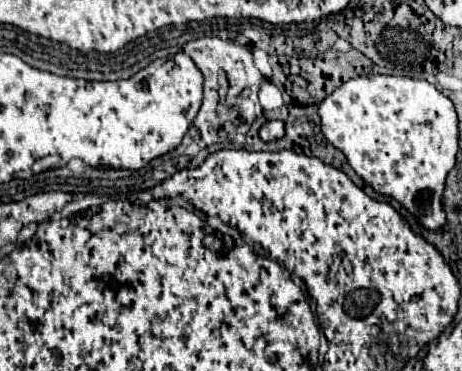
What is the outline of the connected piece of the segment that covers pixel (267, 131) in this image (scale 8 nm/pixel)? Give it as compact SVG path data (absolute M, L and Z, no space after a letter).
M268 121L260 129L260 139L262 141L276 141L276 139L280 139L280 131L284 131L284 125L280 121Z

